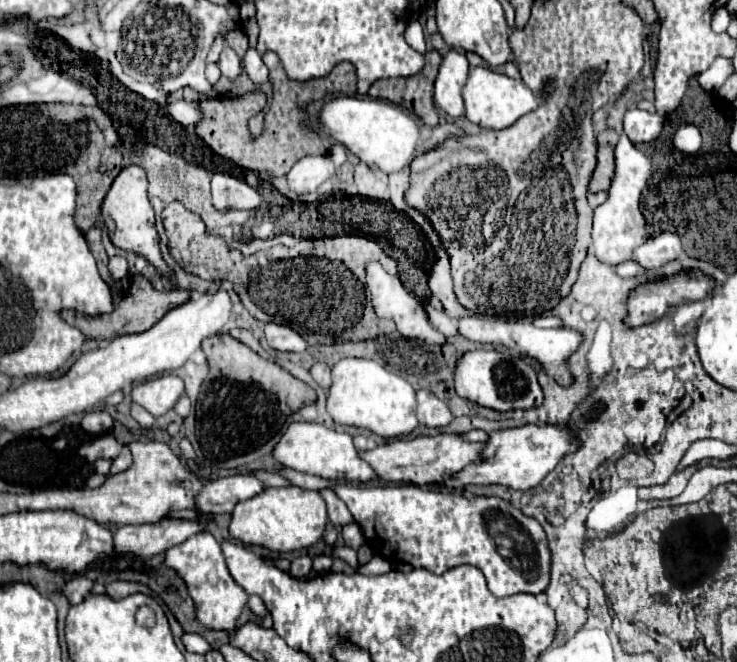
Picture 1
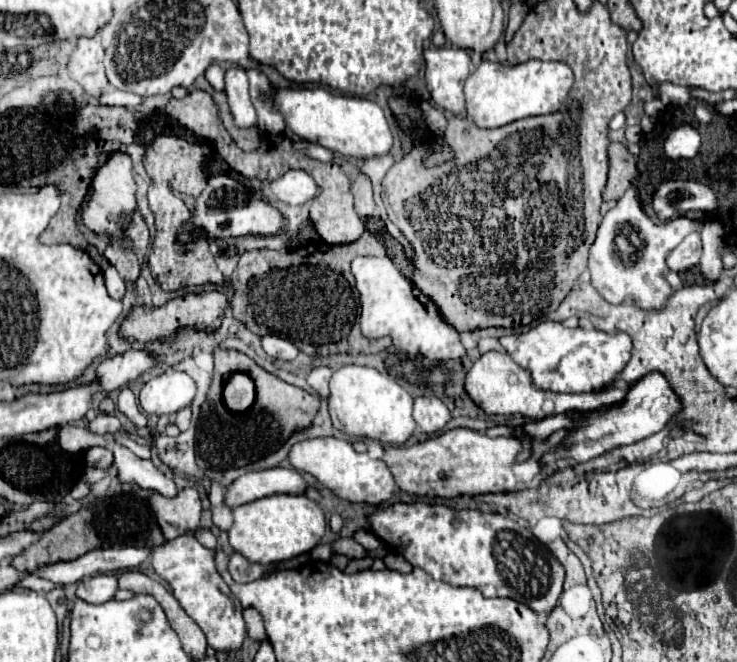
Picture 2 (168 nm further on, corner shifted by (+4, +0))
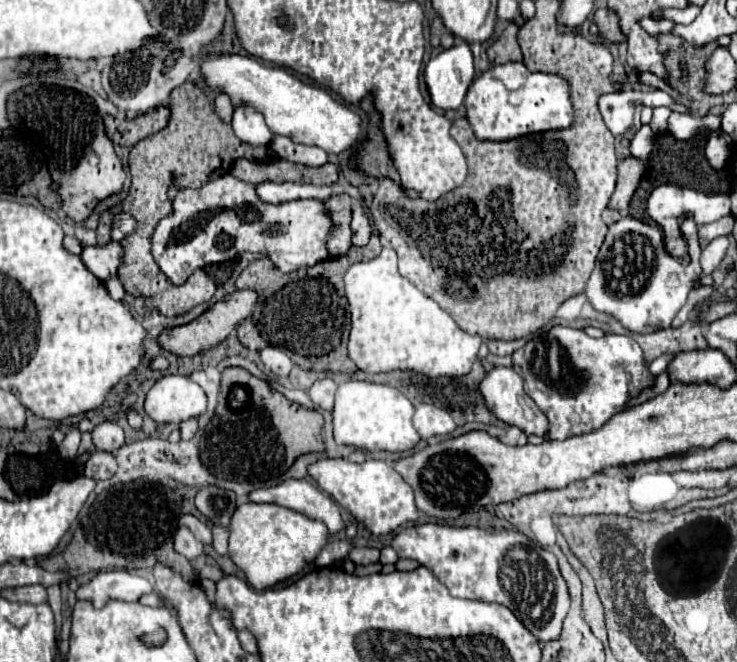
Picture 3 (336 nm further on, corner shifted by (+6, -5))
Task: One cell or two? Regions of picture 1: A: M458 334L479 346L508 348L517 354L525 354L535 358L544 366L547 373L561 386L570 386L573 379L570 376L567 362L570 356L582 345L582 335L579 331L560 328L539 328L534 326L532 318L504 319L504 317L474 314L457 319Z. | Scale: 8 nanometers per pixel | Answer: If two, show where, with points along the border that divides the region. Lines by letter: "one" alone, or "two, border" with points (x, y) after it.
A: one

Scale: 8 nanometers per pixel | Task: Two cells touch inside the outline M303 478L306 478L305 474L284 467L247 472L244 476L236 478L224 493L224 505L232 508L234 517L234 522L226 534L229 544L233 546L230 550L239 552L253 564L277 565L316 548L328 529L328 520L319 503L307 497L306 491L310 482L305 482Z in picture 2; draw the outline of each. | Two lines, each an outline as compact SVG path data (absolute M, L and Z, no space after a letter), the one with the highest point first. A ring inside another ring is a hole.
M284 467L247 472L236 478L224 493L224 505L235 508L273 494L306 495L310 482L305 474Z
M273 494L232 509L234 522L226 534L230 550L239 552L253 564L277 565L310 552L319 545L328 529L328 520L307 495Z

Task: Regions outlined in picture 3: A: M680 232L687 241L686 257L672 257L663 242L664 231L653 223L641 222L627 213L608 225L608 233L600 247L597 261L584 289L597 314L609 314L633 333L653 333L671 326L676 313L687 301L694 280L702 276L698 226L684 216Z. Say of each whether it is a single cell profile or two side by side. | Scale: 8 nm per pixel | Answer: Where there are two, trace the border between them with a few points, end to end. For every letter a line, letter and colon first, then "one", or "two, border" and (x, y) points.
A: one

